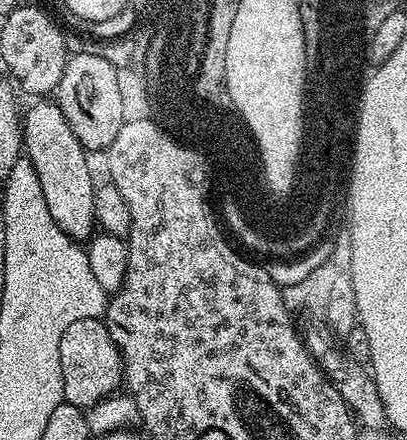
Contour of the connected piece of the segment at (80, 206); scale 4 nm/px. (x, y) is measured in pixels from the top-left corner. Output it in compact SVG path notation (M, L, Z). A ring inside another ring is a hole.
M35 101L31 108L26 108L23 125L23 146L26 158L30 159L33 169L37 169L37 181L41 181L41 193L45 193L45 205L49 205L49 214L53 221L70 239L87 241L96 230L95 222L95 189L96 180L91 180L91 167L87 164L88 152L77 141L73 129L69 129L69 121L65 121L65 113L61 113L58 102Z

